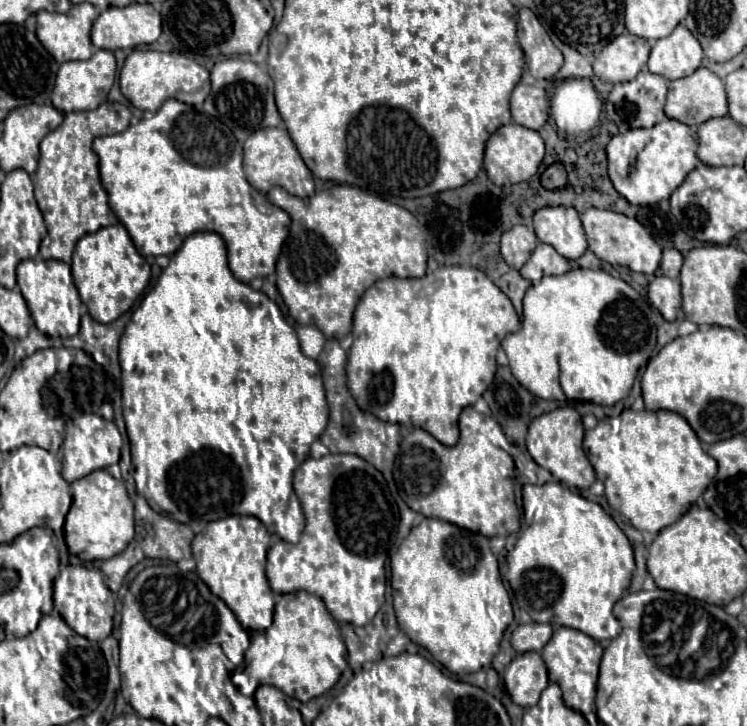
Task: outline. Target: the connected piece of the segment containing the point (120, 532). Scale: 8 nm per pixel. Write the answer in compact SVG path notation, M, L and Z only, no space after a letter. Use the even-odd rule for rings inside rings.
M96 470L86 478L74 480L72 508L64 522L64 536L68 550L84 562L106 560L120 554L134 538L134 504L128 498L122 480L112 478L106 470Z

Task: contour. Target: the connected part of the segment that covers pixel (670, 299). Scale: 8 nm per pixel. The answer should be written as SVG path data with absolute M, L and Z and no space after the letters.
M656 276L648 286L648 298L654 308L660 310L660 314L666 320L676 320L682 304L682 292L680 292L680 280L672 280L666 276Z

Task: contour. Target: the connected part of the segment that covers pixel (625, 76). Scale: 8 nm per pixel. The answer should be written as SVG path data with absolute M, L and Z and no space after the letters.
M620 34L608 42L600 56L594 60L594 74L602 82L628 82L646 66L650 56L650 42L632 36Z

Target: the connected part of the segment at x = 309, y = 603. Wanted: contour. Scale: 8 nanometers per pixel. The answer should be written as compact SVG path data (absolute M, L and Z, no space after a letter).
M304 590L278 595L272 625L263 631L255 632L251 639L250 648L244 656L243 673L234 673L232 682L237 689L246 696L253 696L256 689L263 684L280 688L287 697L298 698L300 702L308 702L326 690L330 690L336 680L340 678L342 670L348 666L346 661L347 650L340 630L318 596L310 596Z

